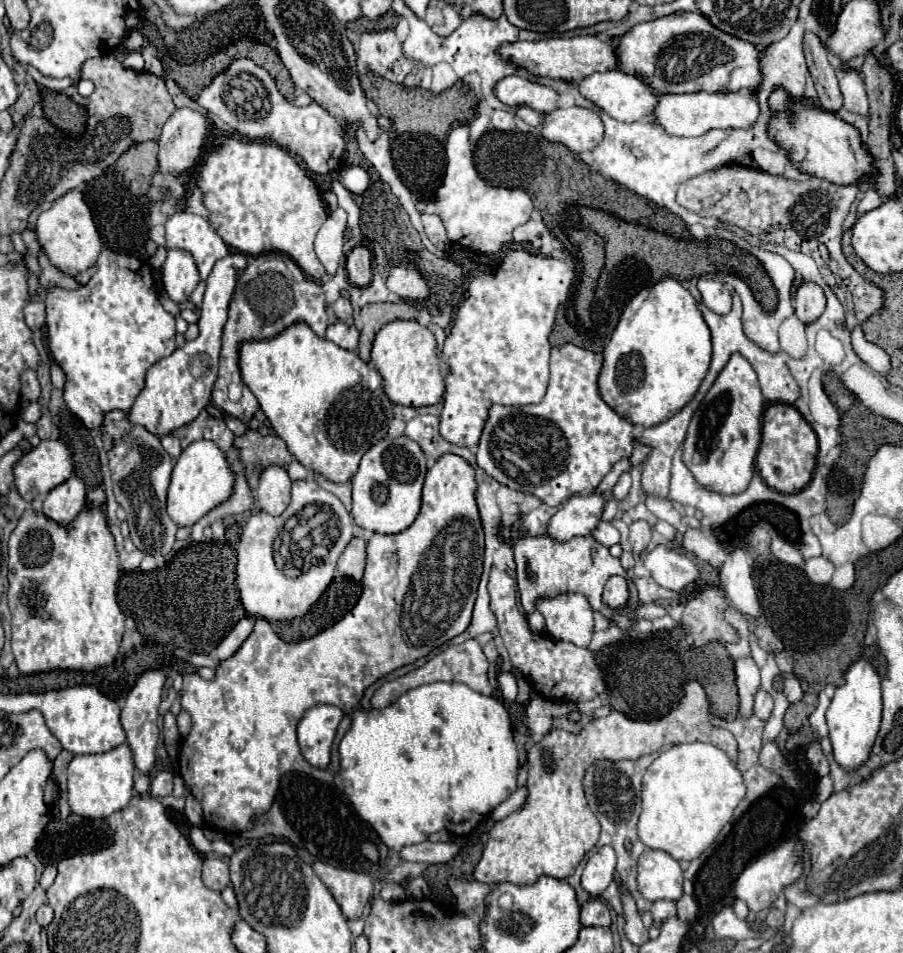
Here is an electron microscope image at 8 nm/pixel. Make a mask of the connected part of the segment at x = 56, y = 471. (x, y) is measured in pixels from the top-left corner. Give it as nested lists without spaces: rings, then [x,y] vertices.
[[[55,438],[25,452],[13,472],[19,494],[31,502],[75,476],[75,462],[67,440]]]

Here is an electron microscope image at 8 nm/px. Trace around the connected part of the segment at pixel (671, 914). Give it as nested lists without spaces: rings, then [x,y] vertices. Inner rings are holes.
[[[657,900],[653,902],[651,906],[651,914],[653,914],[653,920],[657,924],[669,920],[669,918],[675,918],[677,916],[677,910],[675,910],[675,902],[669,902],[669,900]]]

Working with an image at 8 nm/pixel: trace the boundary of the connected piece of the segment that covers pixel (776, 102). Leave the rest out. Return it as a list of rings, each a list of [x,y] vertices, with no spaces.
[[[777,86],[769,94],[769,110],[773,112],[767,134],[777,142],[779,148],[787,150],[787,156],[795,168],[809,176],[829,180],[839,186],[857,184],[861,178],[867,178],[875,184],[879,170],[873,166],[875,158],[869,154],[869,148],[863,144],[861,134],[855,126],[837,118],[833,112],[817,108],[807,98],[795,98]]]

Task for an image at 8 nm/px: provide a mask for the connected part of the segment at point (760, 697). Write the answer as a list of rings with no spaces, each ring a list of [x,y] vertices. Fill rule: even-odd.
[[[759,690],[757,696],[755,696],[753,714],[755,714],[757,718],[761,718],[761,720],[769,720],[771,710],[773,710],[773,698],[771,698],[765,690]]]

